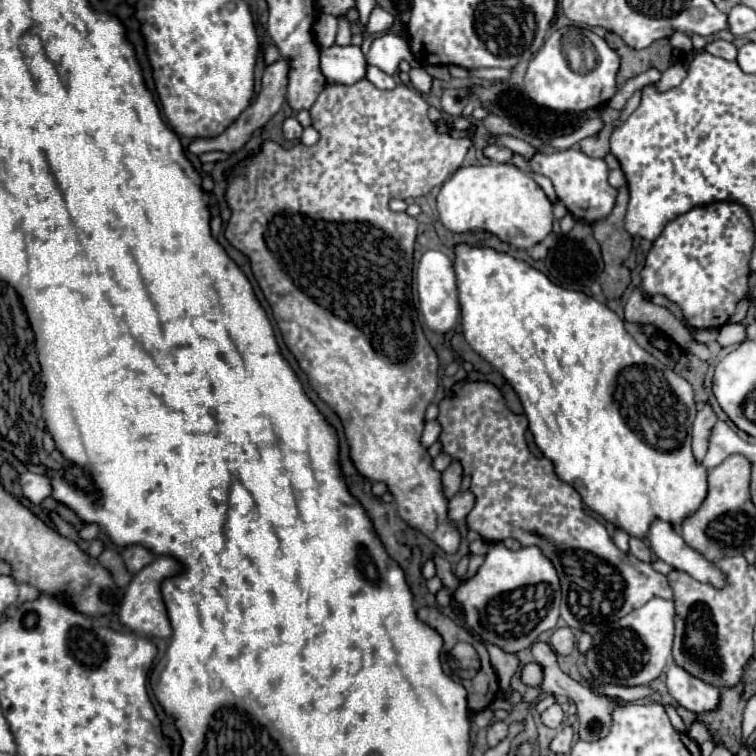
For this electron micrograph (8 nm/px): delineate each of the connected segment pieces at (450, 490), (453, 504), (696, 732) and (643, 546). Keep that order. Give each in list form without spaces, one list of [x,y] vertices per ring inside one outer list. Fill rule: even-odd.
[[[452,462],[440,476],[440,482],[442,482],[442,492],[446,496],[446,500],[450,500],[458,488],[460,488],[460,482],[462,482],[462,468],[458,462]]]
[[[458,492],[450,502],[448,502],[448,518],[452,524],[462,522],[466,518],[466,514],[472,510],[474,506],[474,496],[470,492]]]
[[[694,720],[694,722],[692,722],[690,738],[692,738],[696,744],[702,744],[702,742],[706,742],[706,740],[712,740],[712,736],[708,736],[708,728],[704,728],[704,724],[700,724],[700,720]]]
[[[638,538],[630,540],[630,554],[636,556],[638,560],[642,560],[642,562],[652,562],[652,550],[650,550],[650,546],[646,542],[638,540]]]

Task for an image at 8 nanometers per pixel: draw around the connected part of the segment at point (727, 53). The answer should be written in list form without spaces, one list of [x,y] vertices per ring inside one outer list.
[[[714,40],[714,42],[706,44],[704,52],[712,54],[712,56],[726,58],[726,60],[736,60],[736,46],[732,42],[726,42],[726,40]]]

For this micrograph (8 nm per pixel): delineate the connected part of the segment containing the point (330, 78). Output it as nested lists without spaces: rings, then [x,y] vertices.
[[[332,46],[320,52],[320,70],[328,84],[354,84],[366,76],[360,46]]]

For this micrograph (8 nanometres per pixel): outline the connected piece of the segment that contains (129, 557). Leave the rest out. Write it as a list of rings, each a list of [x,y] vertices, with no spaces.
[[[134,544],[134,546],[128,546],[128,548],[122,550],[122,558],[124,558],[126,568],[132,574],[136,574],[138,570],[142,570],[144,566],[148,566],[154,560],[154,554],[148,548],[144,548],[140,544]]]

